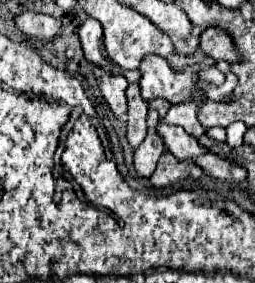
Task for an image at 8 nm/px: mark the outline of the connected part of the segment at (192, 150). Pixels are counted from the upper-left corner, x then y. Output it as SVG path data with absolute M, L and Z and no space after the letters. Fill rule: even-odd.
M160 123L158 125L158 133L162 135L164 143L166 143L166 149L180 161L184 159L196 159L198 155L206 153L208 149L202 147L198 143L196 137L188 135L182 127L174 127L174 125L168 125L168 123Z

